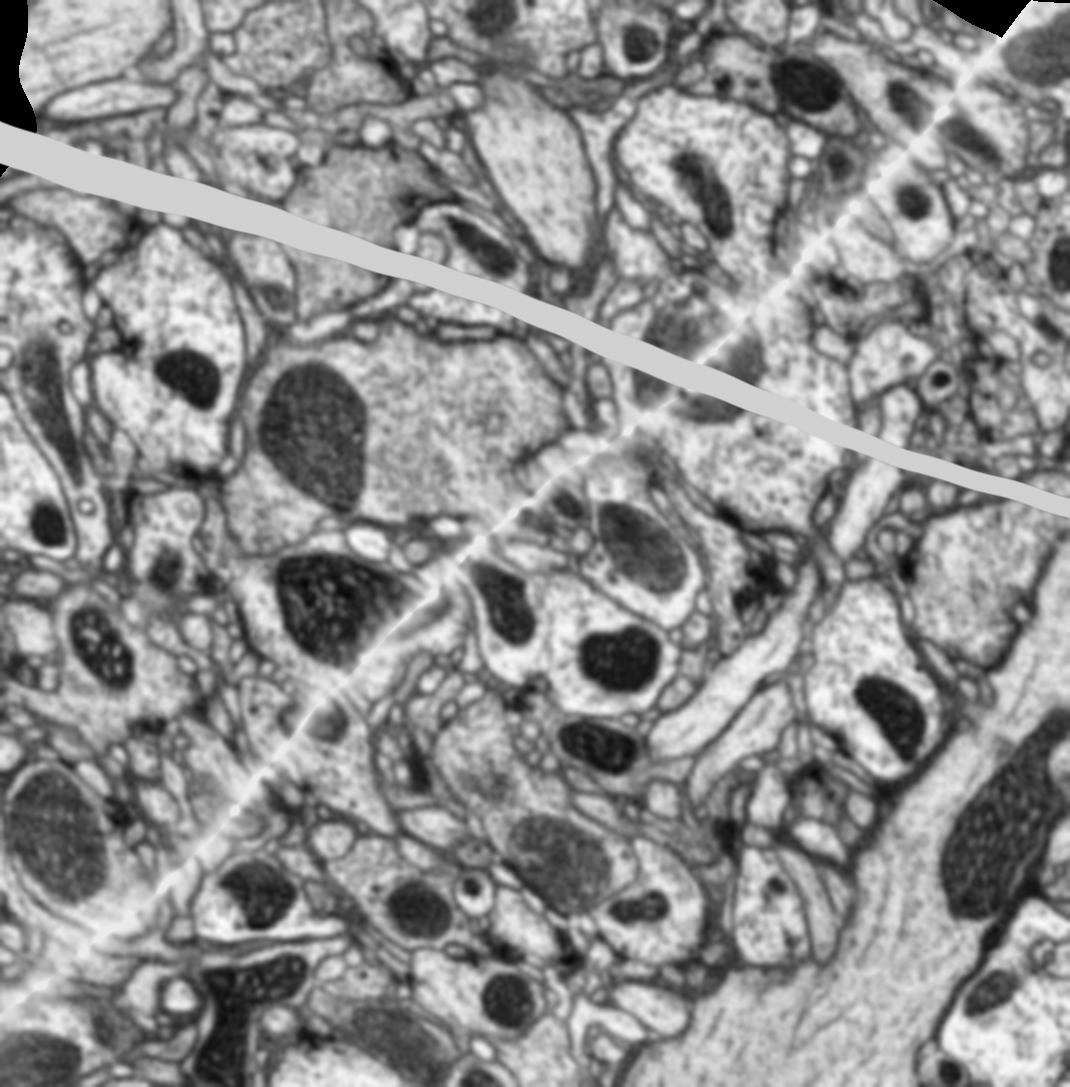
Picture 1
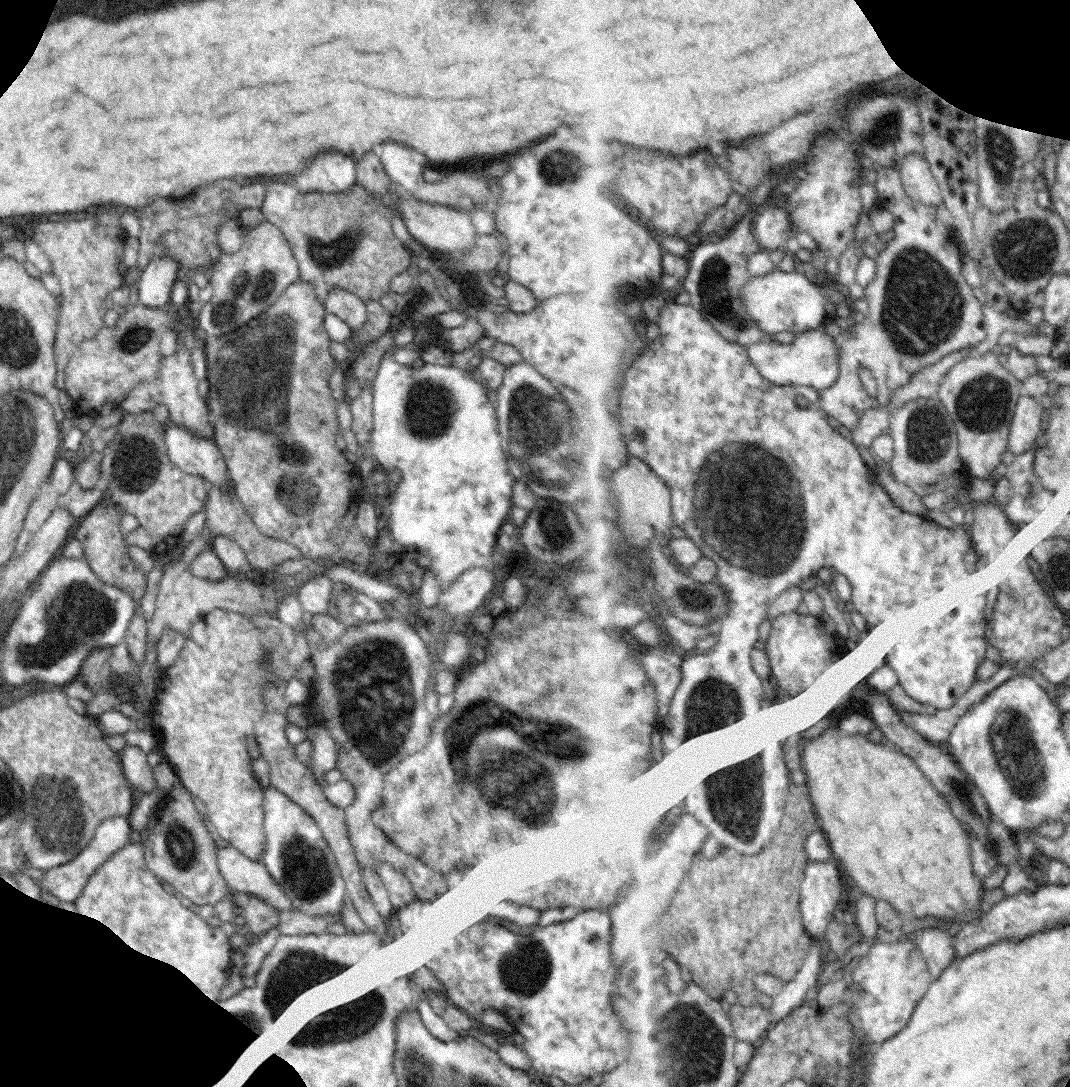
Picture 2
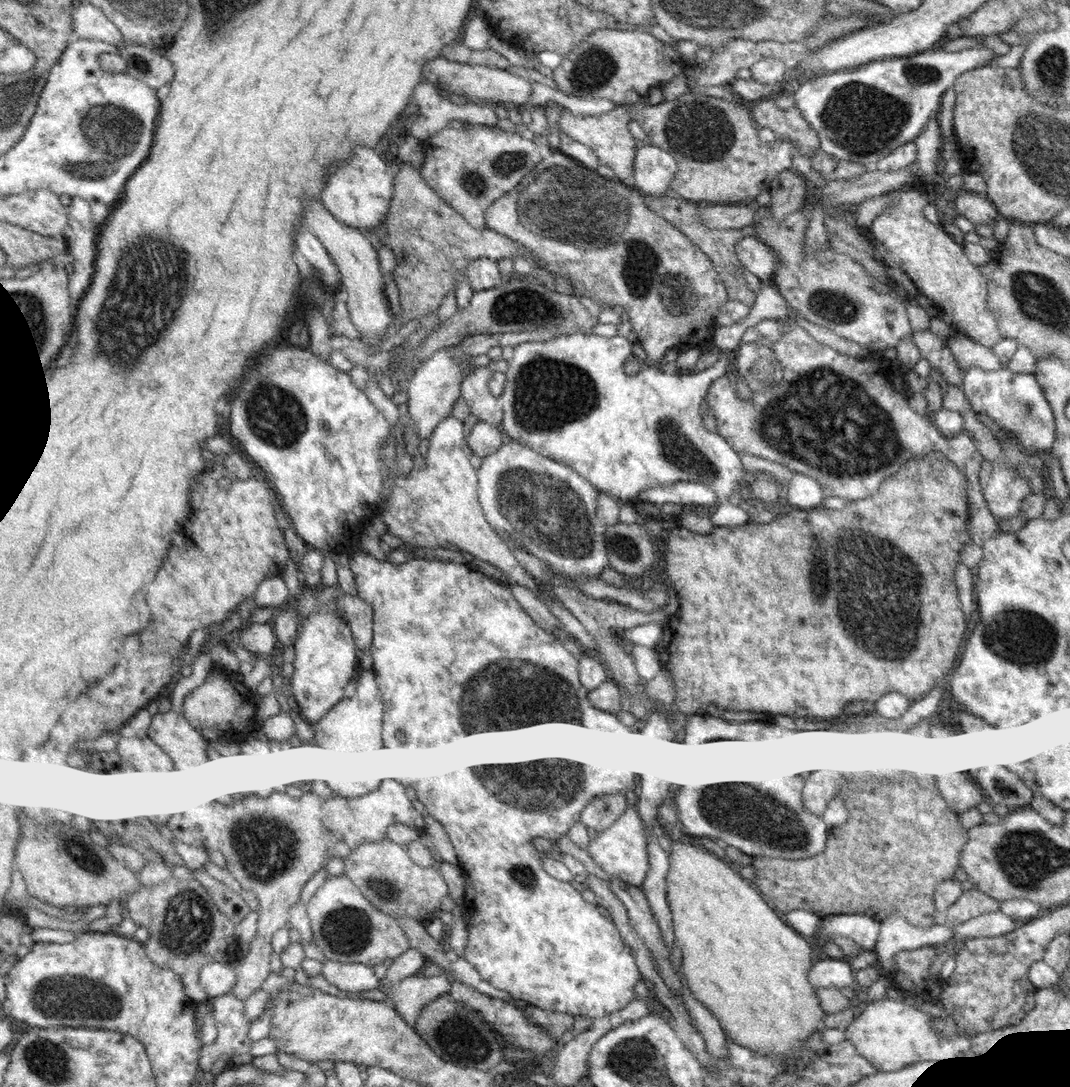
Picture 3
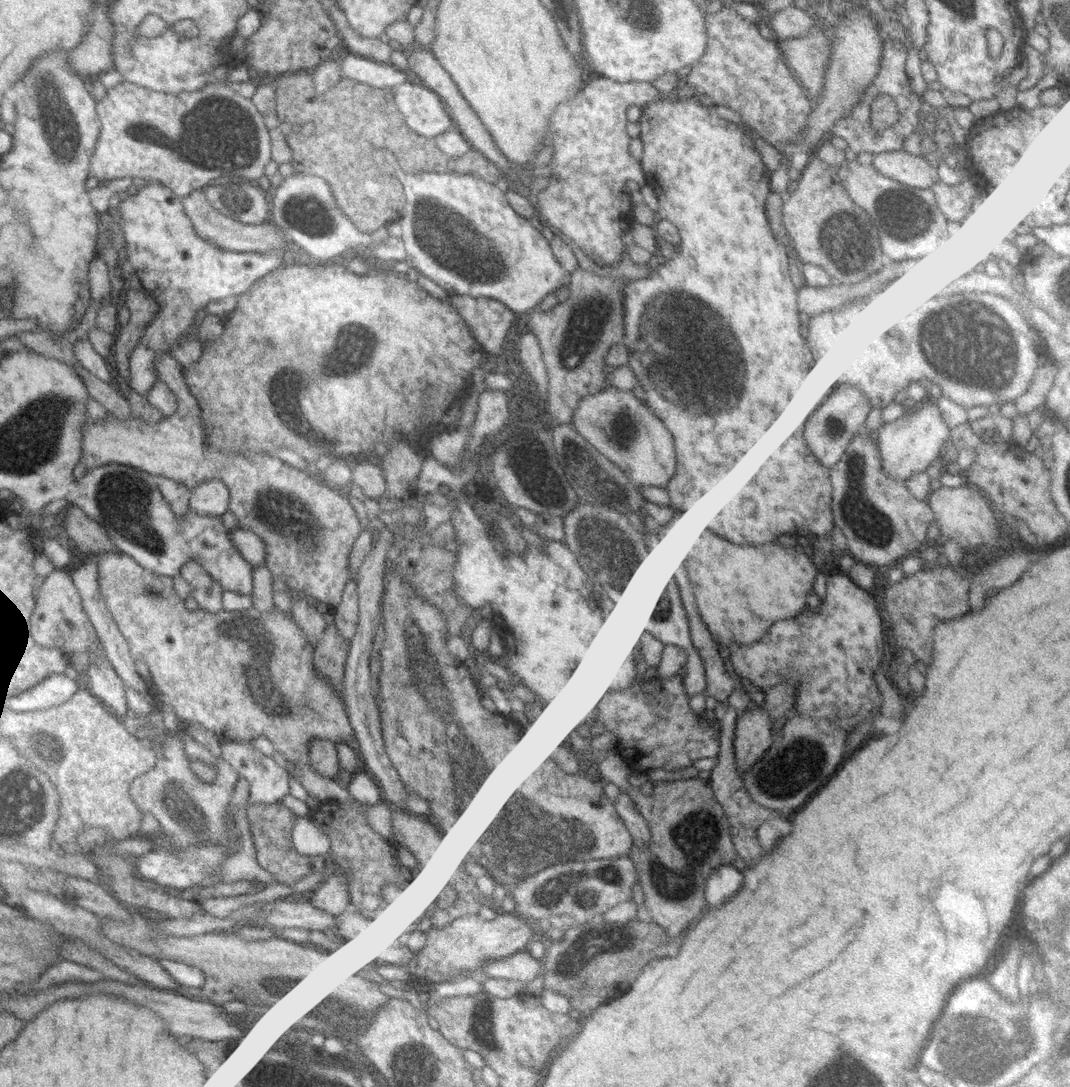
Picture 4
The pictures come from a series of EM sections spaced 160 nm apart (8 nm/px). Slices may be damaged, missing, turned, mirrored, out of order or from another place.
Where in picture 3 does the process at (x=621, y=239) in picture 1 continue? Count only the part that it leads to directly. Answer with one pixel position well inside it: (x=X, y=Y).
(x=620, y=850)

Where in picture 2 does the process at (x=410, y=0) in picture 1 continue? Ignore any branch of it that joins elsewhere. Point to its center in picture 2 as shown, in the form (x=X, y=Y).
(x=889, y=981)

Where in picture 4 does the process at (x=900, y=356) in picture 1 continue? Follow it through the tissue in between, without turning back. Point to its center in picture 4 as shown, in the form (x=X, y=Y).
(x=828, y=432)

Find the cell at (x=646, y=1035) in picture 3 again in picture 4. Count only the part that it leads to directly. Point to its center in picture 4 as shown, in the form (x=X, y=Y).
(x=637, y=23)

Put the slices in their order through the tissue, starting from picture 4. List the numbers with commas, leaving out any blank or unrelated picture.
4, 2, 3, 1

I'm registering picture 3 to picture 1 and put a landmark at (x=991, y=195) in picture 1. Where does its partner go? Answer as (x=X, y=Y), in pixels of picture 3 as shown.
(x=273, y=949)

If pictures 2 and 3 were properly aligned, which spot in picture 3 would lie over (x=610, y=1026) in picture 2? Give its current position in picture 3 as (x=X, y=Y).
(x=1053, y=776)

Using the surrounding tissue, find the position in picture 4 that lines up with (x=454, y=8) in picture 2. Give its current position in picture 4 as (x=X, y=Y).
(x=947, y=894)

